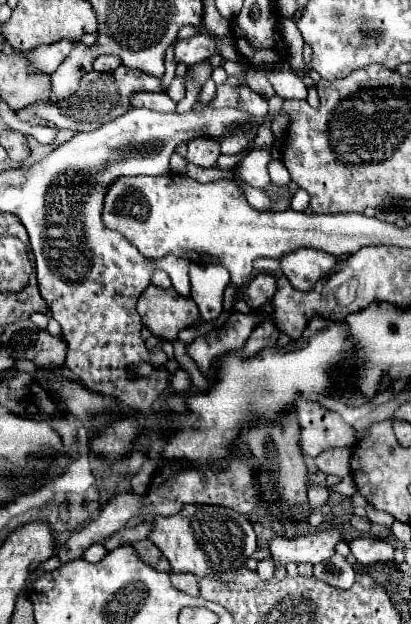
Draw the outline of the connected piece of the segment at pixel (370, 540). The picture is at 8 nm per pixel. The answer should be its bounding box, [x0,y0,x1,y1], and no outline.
[349,537,395,565]

